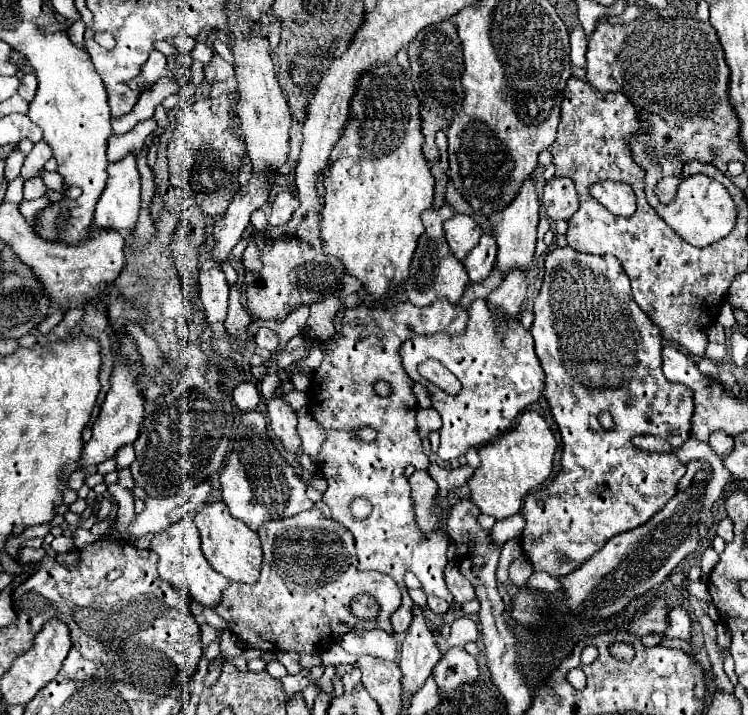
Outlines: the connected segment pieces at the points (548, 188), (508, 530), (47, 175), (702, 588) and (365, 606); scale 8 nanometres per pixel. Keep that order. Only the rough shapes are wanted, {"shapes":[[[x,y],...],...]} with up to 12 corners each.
{"shapes":[[[568,177],[544,185],[542,205],[554,221],[578,211],[580,195]],[[522,515],[497,520],[491,529],[494,543],[520,538]],[[43,169],[47,188],[63,191],[63,177],[58,172]],[[690,581],[686,589],[702,601],[710,599],[702,581]],[[366,597],[352,601],[352,613],[360,619],[378,615],[376,601]]]}

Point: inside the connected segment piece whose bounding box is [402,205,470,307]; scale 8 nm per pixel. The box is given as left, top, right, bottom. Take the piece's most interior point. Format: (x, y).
(435, 272)

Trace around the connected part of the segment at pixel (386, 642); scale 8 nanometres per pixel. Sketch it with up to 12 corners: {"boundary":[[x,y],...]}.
{"boundary":[[352,629],[340,647],[394,661],[398,643],[382,629]]}

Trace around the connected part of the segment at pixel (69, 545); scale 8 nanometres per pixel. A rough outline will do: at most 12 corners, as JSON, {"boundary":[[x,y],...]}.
{"boundary":[[62,535],[50,543],[56,553],[74,549],[74,541]]}

